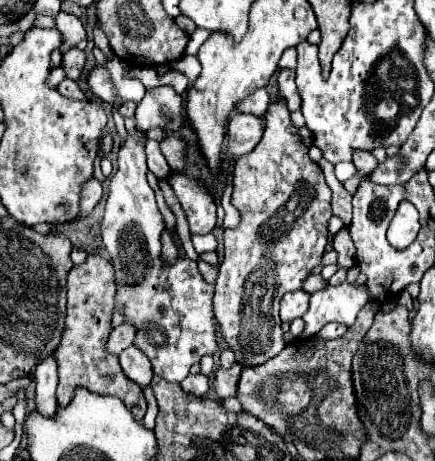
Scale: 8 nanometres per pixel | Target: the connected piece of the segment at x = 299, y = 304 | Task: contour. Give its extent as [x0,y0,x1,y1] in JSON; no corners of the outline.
[280,291,308,323]

